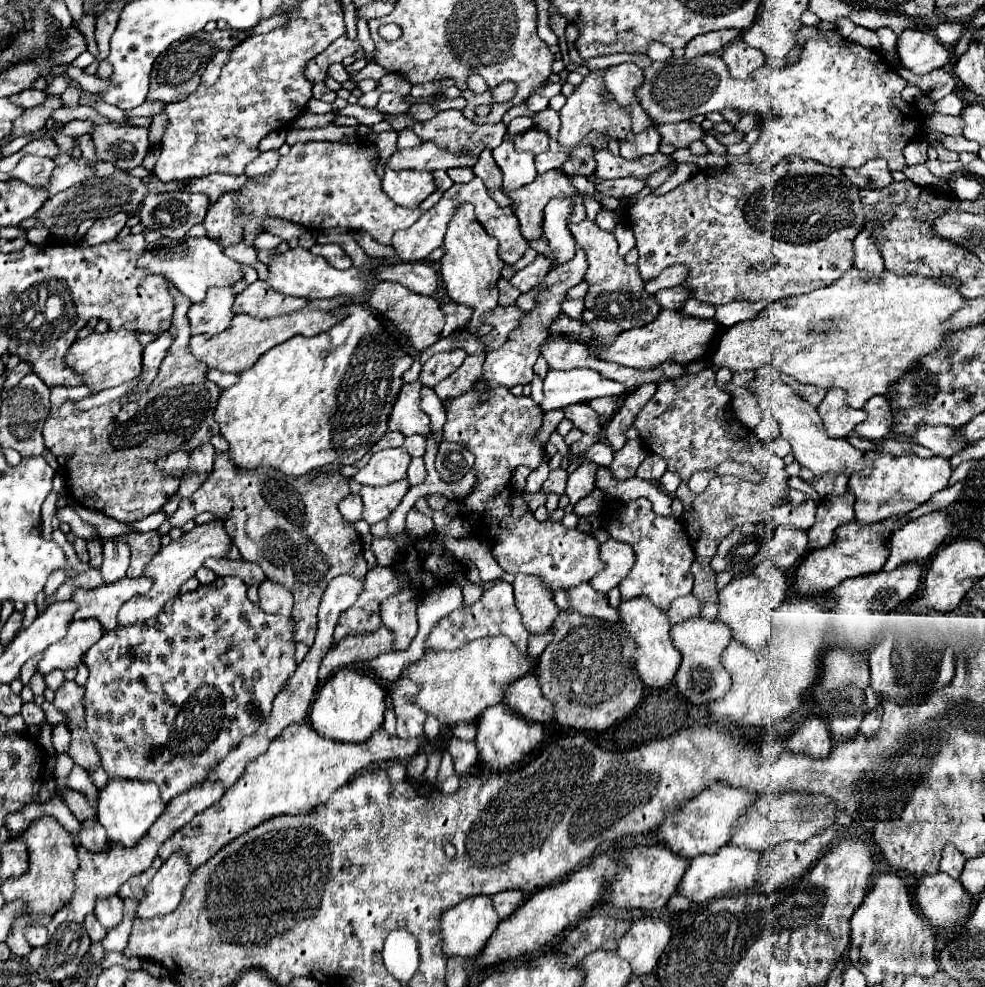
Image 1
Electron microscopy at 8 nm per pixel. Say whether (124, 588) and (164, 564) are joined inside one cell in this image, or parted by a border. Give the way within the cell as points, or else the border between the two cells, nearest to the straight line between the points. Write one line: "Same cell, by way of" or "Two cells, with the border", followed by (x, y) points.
Two cells, with the border (118, 626), (118, 614), (121, 607), (133, 597), (146, 595), (154, 585), (154, 578), (144, 576)

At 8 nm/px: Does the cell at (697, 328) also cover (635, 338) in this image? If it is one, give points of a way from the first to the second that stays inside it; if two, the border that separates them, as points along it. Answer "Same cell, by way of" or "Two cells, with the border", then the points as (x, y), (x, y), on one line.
Same cell, by way of (679, 331)

